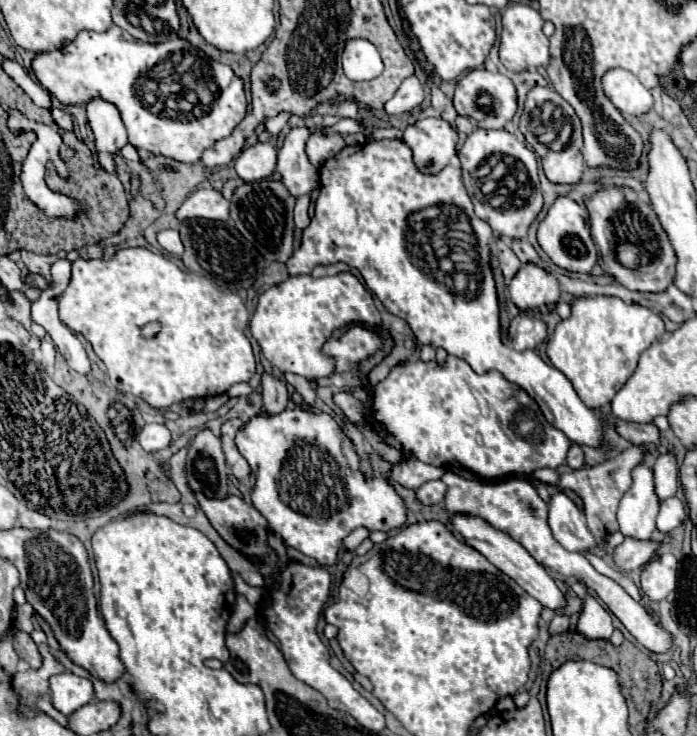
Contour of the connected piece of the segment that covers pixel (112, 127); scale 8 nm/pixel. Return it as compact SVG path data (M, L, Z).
M90 100L86 106L90 128L96 136L98 162L108 174L116 174L114 156L128 144L126 128L114 104L104 100Z

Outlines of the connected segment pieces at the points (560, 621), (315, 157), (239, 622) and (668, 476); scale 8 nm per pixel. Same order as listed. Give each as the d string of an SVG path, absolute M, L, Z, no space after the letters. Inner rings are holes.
M556 612L550 622L550 632L564 632L570 628L570 616L564 612Z
M312 134L310 140L306 142L306 154L308 160L320 168L328 158L334 158L342 148L344 148L344 138L340 134L334 136L322 136L322 134Z
M238 596L236 598L236 608L230 616L230 622L228 622L228 632L230 634L238 634L242 630L242 626L256 614L256 610L252 610L252 604L244 598L244 596Z
M672 450L662 454L656 460L654 480L656 480L656 494L660 500L666 500L676 494L676 490L678 490L678 460Z

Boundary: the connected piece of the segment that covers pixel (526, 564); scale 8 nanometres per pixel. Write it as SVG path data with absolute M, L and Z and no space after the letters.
M450 514L450 524L452 524L452 534L460 542L476 548L488 562L492 562L498 570L502 570L514 582L518 582L518 586L522 586L542 606L548 606L552 610L562 610L564 608L564 604L566 604L564 592L558 590L558 586L554 584L550 574L516 540L512 540L508 534L504 534L502 530L496 530L494 526L488 526L488 522L484 522L482 518L476 518L474 514Z

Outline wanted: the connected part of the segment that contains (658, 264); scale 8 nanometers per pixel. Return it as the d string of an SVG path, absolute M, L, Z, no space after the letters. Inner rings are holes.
M604 186L584 198L584 206L588 210L592 240L598 250L598 264L606 274L618 278L624 288L640 292L660 292L674 282L676 254L650 202L642 200L628 186ZM614 256L624 268L614 268Z

